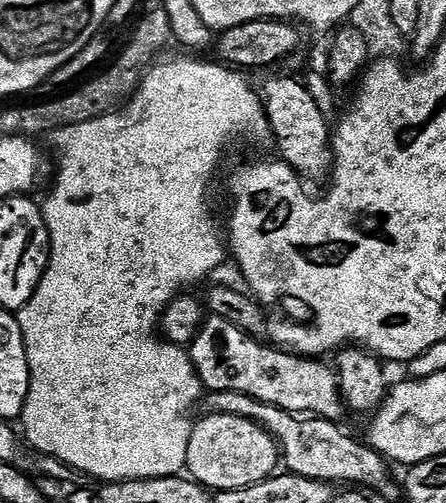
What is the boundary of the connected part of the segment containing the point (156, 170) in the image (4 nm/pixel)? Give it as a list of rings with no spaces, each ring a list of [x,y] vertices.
[[[195,58],[199,60],[173,60],[170,64],[158,63],[156,66],[150,67],[149,71],[145,74],[145,79],[141,81],[137,91],[133,93],[131,99],[116,112],[109,112],[103,118],[95,118],[91,122],[83,122],[76,124],[76,126],[67,126],[66,128],[57,129],[55,135],[52,137],[53,144],[57,147],[57,152],[61,155],[61,161],[55,164],[55,176],[57,172],[57,181],[53,184],[53,189],[49,192],[49,197],[43,200],[43,211],[45,214],[45,225],[49,231],[49,265],[41,279],[41,285],[35,290],[35,294],[31,298],[31,302],[27,302],[27,306],[23,306],[21,311],[16,313],[19,326],[23,330],[23,342],[27,346],[27,366],[29,367],[29,393],[27,394],[27,402],[25,409],[19,421],[20,427],[23,429],[24,439],[27,441],[28,447],[32,448],[34,452],[42,452],[51,458],[55,458],[59,462],[63,462],[67,466],[71,466],[75,470],[84,472],[86,477],[96,479],[101,482],[116,482],[118,480],[158,480],[164,476],[176,476],[184,473],[187,468],[187,446],[189,439],[193,433],[194,421],[188,420],[185,415],[192,410],[193,407],[198,407],[199,401],[203,396],[203,385],[199,374],[193,365],[192,355],[182,345],[171,344],[168,340],[159,335],[159,325],[161,323],[161,315],[165,313],[165,308],[170,304],[173,299],[179,295],[188,284],[197,284],[200,280],[205,280],[221,263],[224,262],[225,256],[227,260],[227,244],[223,239],[223,232],[217,229],[217,220],[209,213],[209,187],[213,184],[213,179],[217,176],[217,167],[221,164],[221,155],[225,152],[225,147],[236,138],[237,135],[249,135],[253,140],[266,140],[270,139],[271,133],[269,130],[269,120],[265,117],[265,106],[261,103],[261,94],[256,87],[253,88],[249,85],[249,80],[244,71],[236,68],[228,67],[220,62],[212,62],[208,64],[205,58]]]

